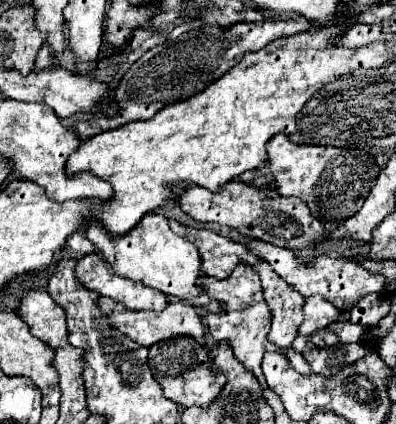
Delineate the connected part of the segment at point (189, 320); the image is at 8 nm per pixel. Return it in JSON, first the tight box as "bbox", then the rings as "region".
{"bbox":[97,297,205,347],"region":[[[99,297],[97,299],[97,307],[101,309],[101,313],[109,319],[109,325],[119,329],[123,335],[127,335],[129,339],[137,341],[139,345],[143,347],[151,347],[153,343],[157,341],[163,341],[163,339],[171,339],[171,337],[177,337],[177,335],[191,335],[195,337],[201,345],[205,345],[205,339],[203,339],[203,325],[201,325],[201,317],[197,313],[197,309],[193,305],[185,305],[181,301],[171,301],[167,303],[167,307],[159,313],[155,311],[129,311],[125,309],[123,305],[111,301],[109,297]]]}

